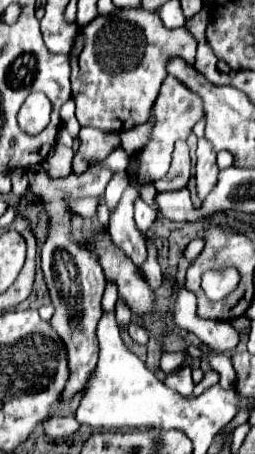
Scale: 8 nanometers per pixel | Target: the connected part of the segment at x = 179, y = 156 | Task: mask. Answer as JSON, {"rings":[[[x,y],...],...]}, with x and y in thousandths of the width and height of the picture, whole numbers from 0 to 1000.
{"rings":[[[698,311],[675,337],[675,363],[667,377],[651,381],[643,394],[612,399],[620,421],[675,421],[675,416],[714,416],[745,399],[745,341],[737,341],[737,319],[729,311]]]}

